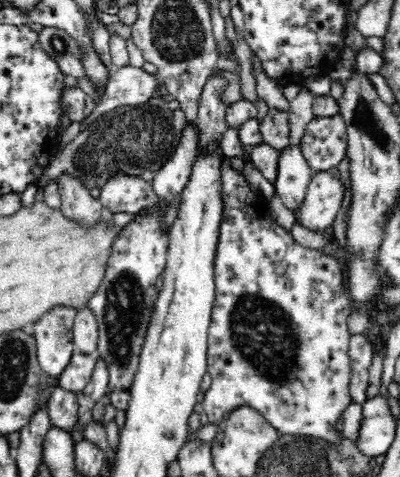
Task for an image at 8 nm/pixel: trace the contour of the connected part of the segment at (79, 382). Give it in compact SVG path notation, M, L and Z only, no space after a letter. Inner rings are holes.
M75 351L58 378L57 385L64 390L78 394L90 382L95 364L95 356Z

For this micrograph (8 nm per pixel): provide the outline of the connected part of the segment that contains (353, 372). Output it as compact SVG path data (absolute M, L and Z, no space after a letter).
M366 334L351 335L349 342L351 400L364 404L368 386L369 368L373 361L372 345Z

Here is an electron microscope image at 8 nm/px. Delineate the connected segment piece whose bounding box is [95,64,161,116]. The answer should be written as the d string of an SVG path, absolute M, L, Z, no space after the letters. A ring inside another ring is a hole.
M131 65L114 70L107 80L107 87L96 104L95 116L103 115L119 106L136 106L152 100L152 94L161 88L157 75Z

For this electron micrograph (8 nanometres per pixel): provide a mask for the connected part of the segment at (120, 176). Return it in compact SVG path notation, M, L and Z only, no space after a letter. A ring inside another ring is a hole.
M122 172L115 175L101 188L99 196L100 204L108 208L112 213L126 212L136 215L144 208L150 208L154 204L154 200L158 200L152 182L146 182L139 176L128 176Z

